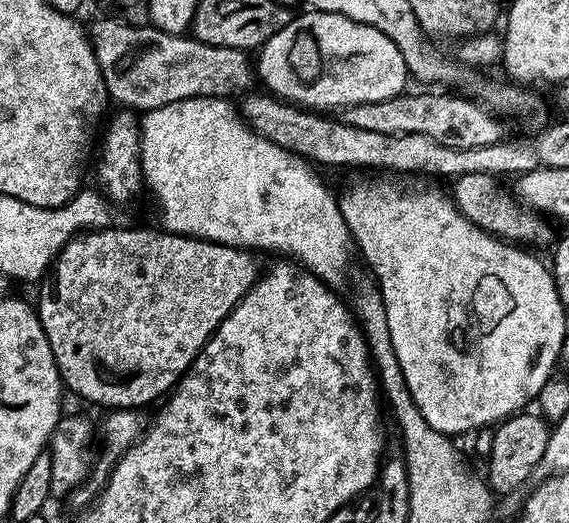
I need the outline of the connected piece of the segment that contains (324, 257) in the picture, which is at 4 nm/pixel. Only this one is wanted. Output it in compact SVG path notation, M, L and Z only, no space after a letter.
M189 98L145 111L140 122L142 177L158 201L161 225L171 234L207 238L254 252L279 250L279 255L293 256L331 290L342 292L350 282L346 265L350 262L352 239L339 199L336 194L334 198L310 162L256 133L242 118L239 107L230 102L226 98Z

